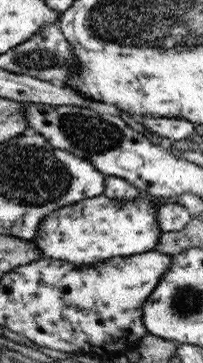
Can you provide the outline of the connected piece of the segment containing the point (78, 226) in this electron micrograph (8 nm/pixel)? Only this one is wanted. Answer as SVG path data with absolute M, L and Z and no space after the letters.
M104 194L64 206L45 215L32 243L43 258L89 265L115 257L128 257L156 248L162 230L153 198L143 194L134 200L111 200Z

